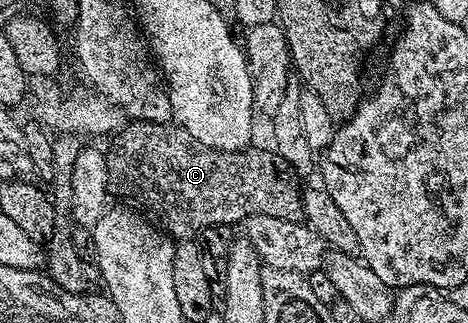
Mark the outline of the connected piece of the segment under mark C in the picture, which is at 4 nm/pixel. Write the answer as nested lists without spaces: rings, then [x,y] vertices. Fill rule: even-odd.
[[[144,120],[127,123],[110,142],[110,148],[105,149],[110,192],[131,200],[126,202],[153,217],[159,225],[164,226],[166,235],[175,241],[195,239],[208,226],[241,225],[252,214],[268,214],[268,218],[284,218],[284,222],[303,219],[302,195],[299,185],[294,185],[295,173],[282,161],[281,156],[271,155],[270,160],[269,154],[262,148],[247,146],[231,152],[212,150],[204,146],[204,142],[196,142],[196,138],[192,138],[192,134],[188,134],[188,130],[184,130],[180,124]]]

